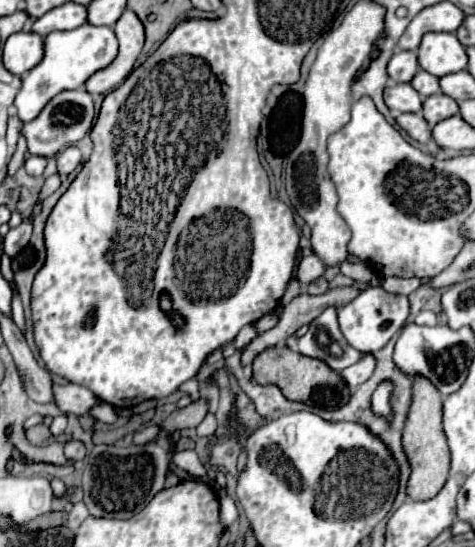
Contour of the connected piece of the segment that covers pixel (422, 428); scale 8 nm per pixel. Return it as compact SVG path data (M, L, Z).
M419 374L413 376L413 398L409 408L409 418L403 430L403 448L413 468L407 484L407 494L413 500L433 498L443 488L449 474L449 448L441 426L441 406L443 406L443 398L439 390L425 376Z

